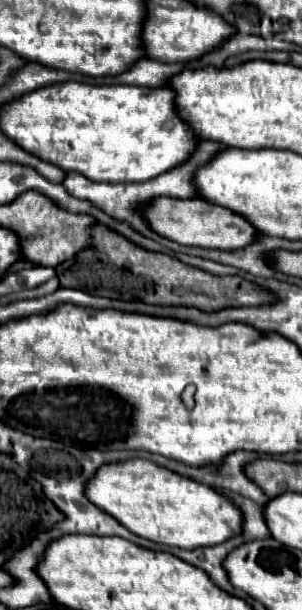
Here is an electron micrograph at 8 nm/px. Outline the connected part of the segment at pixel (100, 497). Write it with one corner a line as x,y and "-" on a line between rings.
132,458
100,466
86,482
84,494
100,510
120,520
132,534
156,544
194,550
200,546
216,546
240,534
242,514
230,500
214,488
156,466
150,460

